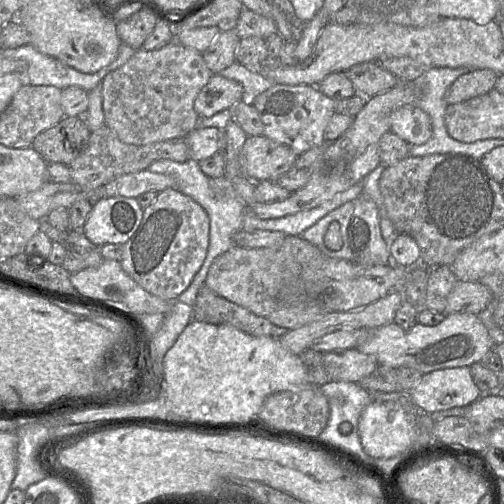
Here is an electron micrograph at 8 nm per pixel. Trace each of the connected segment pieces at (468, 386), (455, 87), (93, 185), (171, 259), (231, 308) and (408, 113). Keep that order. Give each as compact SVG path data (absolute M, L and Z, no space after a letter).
M469 367L440 369L424 374L409 394L413 404L428 414L465 407L481 397Z
M490 69L472 70L459 76L446 93L448 105L483 95L495 88L499 74Z
M104 125L91 132L85 150L68 165L71 172L71 181L69 183L80 186L85 192L97 192L100 187L114 179L145 170L155 161L173 160L185 162L188 159L190 159L189 148L185 138L137 146L122 142L114 131Z
M165 189L144 209L138 230L123 245L122 268L147 292L167 301L177 301L206 258L209 226L209 217L200 204L177 189Z
M203 285L193 306L193 321L229 324L255 337L271 337L273 324Z
M405 105L391 115L391 132L410 145L422 145L432 136L430 116L416 105Z

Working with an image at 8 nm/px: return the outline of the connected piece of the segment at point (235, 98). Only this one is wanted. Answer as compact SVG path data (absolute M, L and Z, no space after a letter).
M213 74L194 101L194 110L200 118L211 117L229 109L243 99L243 87L235 80Z

